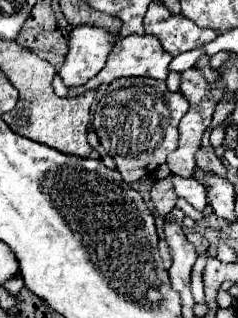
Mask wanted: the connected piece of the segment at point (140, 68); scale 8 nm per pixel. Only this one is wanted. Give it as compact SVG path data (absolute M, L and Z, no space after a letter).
M128 35L128 37L120 39L120 41L116 41L116 45L114 45L114 49L112 49L112 53L108 57L106 67L94 79L84 83L82 87L70 87L68 97L82 95L84 91L96 89L102 83L112 83L118 77L152 77L152 79L162 79L164 81L168 77L168 73L170 73L170 69L168 69L170 61L172 61L172 57L162 49L160 41L154 39L154 35Z

